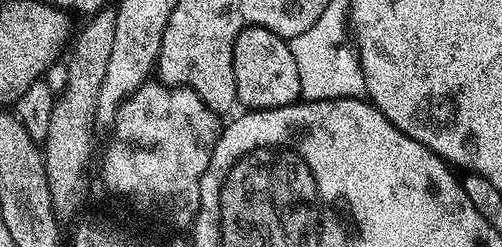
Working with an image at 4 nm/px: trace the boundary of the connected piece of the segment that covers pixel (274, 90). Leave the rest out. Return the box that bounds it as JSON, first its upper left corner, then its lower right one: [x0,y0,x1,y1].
[234,25,302,110]

